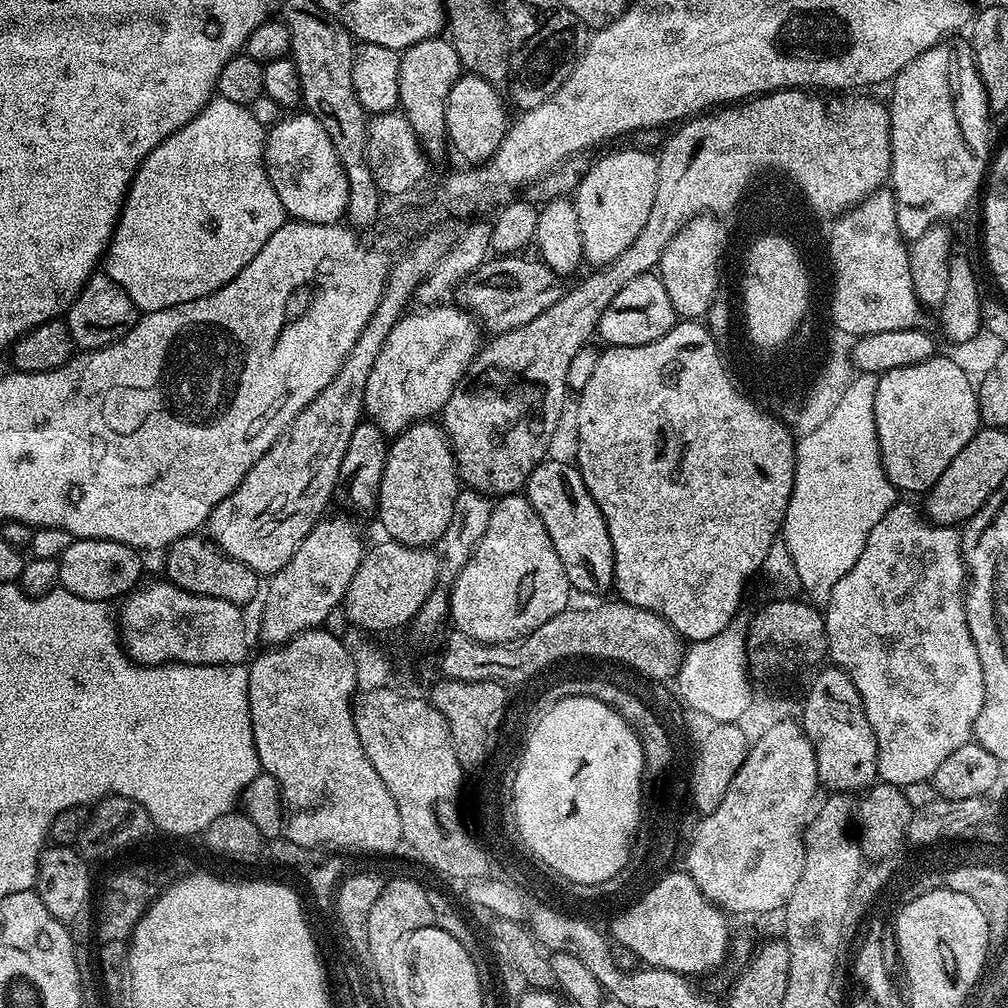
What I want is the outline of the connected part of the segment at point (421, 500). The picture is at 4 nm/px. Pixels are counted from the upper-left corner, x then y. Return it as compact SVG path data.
M417 422L399 433L388 445L386 466L382 470L378 513L380 524L384 527L383 535L389 541L407 547L423 548L440 541L442 534L446 534L446 526L450 526L450 514L454 514L454 498L462 490L462 481L456 474L456 460L443 427L432 423L436 422Z

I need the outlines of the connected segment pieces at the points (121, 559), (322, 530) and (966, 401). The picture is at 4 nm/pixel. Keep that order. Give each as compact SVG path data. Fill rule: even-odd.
M73 538L70 546L62 550L58 566L59 587L70 594L78 594L78 598L119 601L127 597L141 583L140 575L144 572L144 564L140 561L141 553L137 549L126 546L122 542L114 542L106 538Z
M325 515L306 534L306 538L294 550L290 562L282 566L282 570L273 572L270 577L272 585L263 593L264 596L264 621L260 624L260 636L265 640L265 645L279 646L292 640L295 636L301 636L303 632L310 632L321 627L320 624L332 611L339 609L344 603L344 595L355 571L358 570L366 551L366 543L360 537L360 532L344 516Z
M937 354L920 364L895 368L879 373L874 394L874 422L880 447L880 461L888 480L901 493L927 493L938 482L938 478L958 458L958 450L970 442L982 427L977 389L967 381L961 367L956 366L951 355Z

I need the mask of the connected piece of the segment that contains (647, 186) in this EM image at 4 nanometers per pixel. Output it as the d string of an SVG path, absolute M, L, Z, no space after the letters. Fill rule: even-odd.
M629 146L608 152L597 164L587 165L574 193L584 260L592 266L607 266L638 238L650 206L654 206L657 157L651 151Z

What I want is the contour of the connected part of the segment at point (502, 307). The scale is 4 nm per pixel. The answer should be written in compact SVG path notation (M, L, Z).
M504 254L483 263L476 272L457 285L455 303L476 312L482 308L488 308L488 312L500 312L500 324L511 324L513 328L526 326L526 322L538 318L542 310L554 306L560 300L562 280L539 259L523 260L522 257L520 254Z

